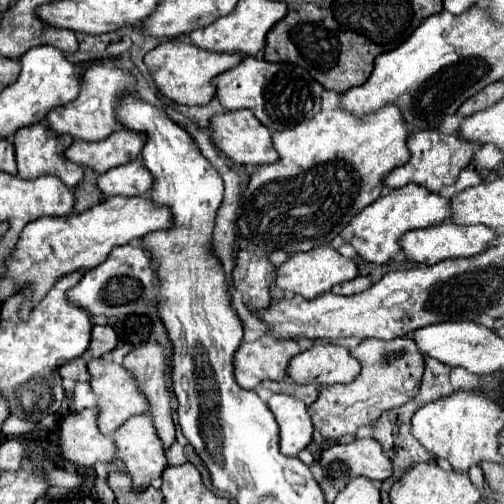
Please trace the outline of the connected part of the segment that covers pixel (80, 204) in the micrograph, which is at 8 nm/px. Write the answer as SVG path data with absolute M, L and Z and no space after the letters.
M84 168L84 180L74 188L74 198L76 198L76 204L74 204L74 212L80 214L96 204L100 204L104 200L102 192L96 188L96 174L94 170L90 168Z

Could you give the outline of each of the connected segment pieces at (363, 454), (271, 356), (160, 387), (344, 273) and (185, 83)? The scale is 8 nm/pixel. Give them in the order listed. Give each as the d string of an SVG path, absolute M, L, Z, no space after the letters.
M374 438L354 440L348 446L334 444L324 450L322 456L320 466L324 468L330 484L338 490L342 490L348 480L356 476L366 476L370 480L386 480L392 476L390 460L384 456L382 446Z
M268 334L254 342L242 342L234 352L234 378L246 390L262 380L286 380L288 362L298 352L294 340L274 340Z
M144 342L140 346L134 346L124 358L124 368L130 370L130 374L138 382L138 388L142 388L142 394L146 396L146 400L150 404L152 424L154 424L154 428L158 432L158 438L162 440L164 448L168 450L176 440L176 430L174 430L174 422L172 422L172 414L170 414L170 398L168 398L168 388L166 388L168 362L166 362L164 348L156 342Z
M318 246L318 248L312 248L308 252L292 254L284 264L280 264L276 268L276 286L280 290L294 292L294 294L300 294L300 296L310 300L310 298L314 298L318 294L328 292L334 284L354 280L356 276L358 276L358 266L354 264L354 260L344 258L342 254L338 254L330 246Z
M168 40L152 48L144 56L144 64L148 66L148 72L158 88L158 92L166 98L170 98L176 104L186 104L186 106L204 106L212 100L216 94L216 88L212 86L212 78L218 74L234 68L242 56L238 54L214 54L202 48L196 48L194 44L186 44L182 40Z

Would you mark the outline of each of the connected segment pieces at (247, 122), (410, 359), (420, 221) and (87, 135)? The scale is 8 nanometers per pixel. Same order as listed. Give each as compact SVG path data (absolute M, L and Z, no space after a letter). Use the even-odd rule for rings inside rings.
M232 110L216 114L210 118L210 130L214 132L214 144L218 144L218 150L222 150L232 162L260 166L278 160L268 128L262 126L250 110Z
M368 338L368 340L362 340L362 344L358 344L356 348L350 350L350 354L360 362L362 370L358 374L358 378L346 386L326 386L318 400L308 406L310 410L310 418L314 422L314 428L322 434L322 438L326 440L336 440L344 434L350 434L350 436L356 436L356 430L360 426L368 426L372 422L376 422L380 418L382 412L390 410L390 408L396 408L396 406L402 406L406 402L410 402L416 394L418 394L418 388L420 388L420 382L422 382L422 374L424 374L424 356L422 352L418 350L418 346L414 344L414 340L410 338L396 338L396 340L390 340L390 342L384 342L384 340L376 340L376 338Z
M408 184L396 190L390 190L382 194L370 208L364 208L354 216L354 220L348 224L348 228L342 230L342 240L352 244L354 250L366 260L374 264L388 262L398 250L398 238L410 230L416 228L428 228L434 224L440 224L442 220L450 218L450 202L438 194L428 192L426 188L418 184Z
M94 64L82 76L78 98L66 106L58 106L48 112L48 116L46 116L46 120L50 122L48 126L50 126L50 130L60 132L60 134L70 134L76 140L88 140L88 142L102 140L118 128L116 102L122 92L134 92L134 76L120 68L106 68L106 66ZM90 100L96 100L90 104L92 108L80 108L82 104L86 104Z

